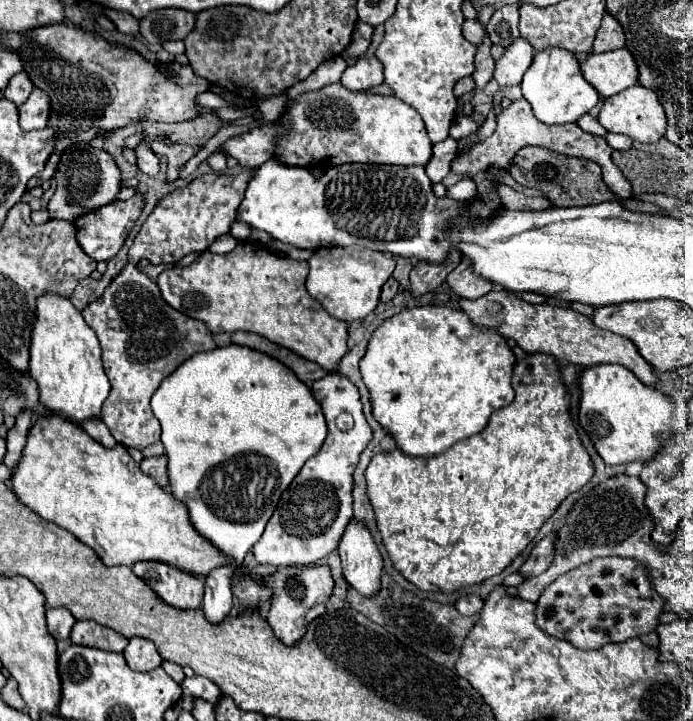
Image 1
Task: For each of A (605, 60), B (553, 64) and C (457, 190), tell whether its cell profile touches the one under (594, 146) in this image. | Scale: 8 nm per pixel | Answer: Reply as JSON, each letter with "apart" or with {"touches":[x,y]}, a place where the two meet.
{"A":"apart","B":{"touches":[541,120]},"C":{"touches":[476,186]}}

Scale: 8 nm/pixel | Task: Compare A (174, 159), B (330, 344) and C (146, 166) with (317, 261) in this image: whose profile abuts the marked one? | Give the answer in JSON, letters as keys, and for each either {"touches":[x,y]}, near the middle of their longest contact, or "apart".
{"A":"apart","B":{"touches":[319,302]},"C":"apart"}

